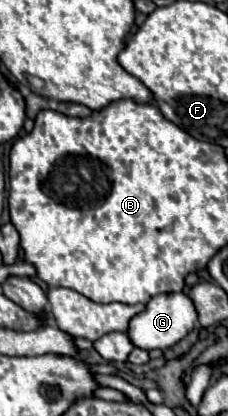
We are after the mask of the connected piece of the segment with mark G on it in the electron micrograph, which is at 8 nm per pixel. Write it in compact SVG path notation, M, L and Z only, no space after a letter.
M172 293L172 295L156 295L146 303L146 309L132 317L128 325L128 337L134 347L140 347L144 351L152 349L168 349L174 343L178 343L182 337L186 337L196 327L196 309L192 307L192 301L184 293Z

